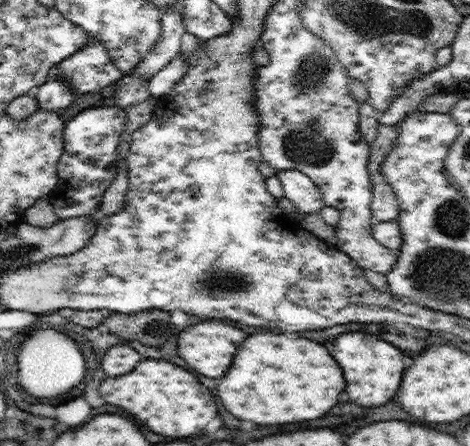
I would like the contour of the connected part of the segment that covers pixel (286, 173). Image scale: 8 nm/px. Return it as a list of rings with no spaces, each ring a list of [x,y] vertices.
[[[296,169],[278,170],[276,176],[281,180],[284,196],[295,205],[295,220],[300,222],[300,214],[320,211],[324,206],[321,190],[313,180]]]

